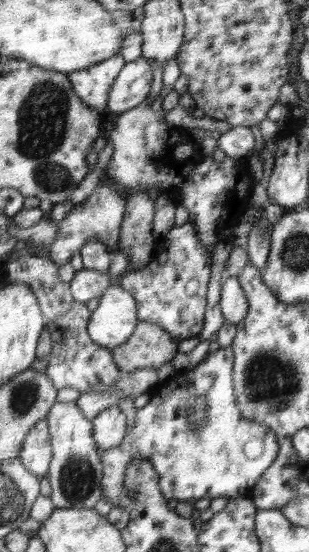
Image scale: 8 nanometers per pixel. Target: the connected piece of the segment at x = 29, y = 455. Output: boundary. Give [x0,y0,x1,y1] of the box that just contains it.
[18,419,52,479]

